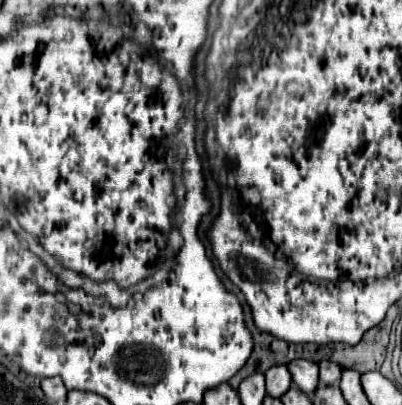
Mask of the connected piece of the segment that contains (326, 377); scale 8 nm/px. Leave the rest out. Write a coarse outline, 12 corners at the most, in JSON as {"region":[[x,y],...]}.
{"region":[[331,361],[319,363],[319,379],[325,385],[337,385],[341,367]]}

